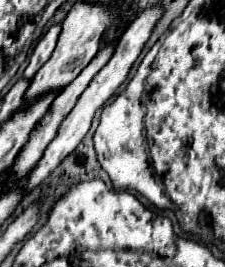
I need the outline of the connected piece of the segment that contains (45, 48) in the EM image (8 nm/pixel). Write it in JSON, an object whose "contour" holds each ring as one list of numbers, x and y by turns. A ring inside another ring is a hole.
{"contour":[[57,25,57,27,51,27,45,35,43,35,43,39,37,43,37,47,33,49,33,55,29,57,29,65,25,67,25,71,23,71,23,79,33,79,33,75,41,69,41,65,51,57,51,53,53,53,53,49,55,49,55,45,57,45,57,37,59,37,59,33,61,33,61,27]]}

